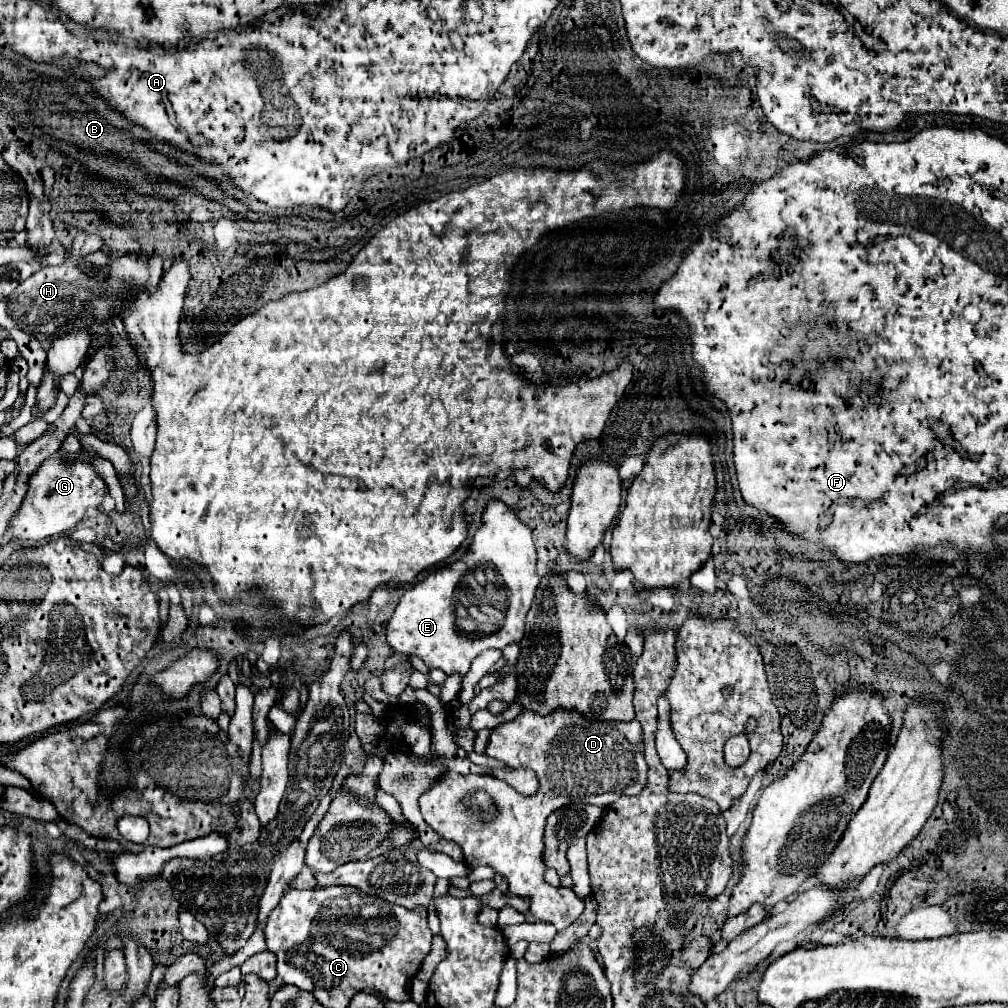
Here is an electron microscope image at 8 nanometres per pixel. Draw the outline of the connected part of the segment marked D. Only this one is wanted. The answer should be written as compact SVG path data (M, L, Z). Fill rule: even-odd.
M522 712L512 722L492 730L486 754L508 766L532 768L540 778L538 796L520 796L512 792L512 786L492 775L446 772L434 788L420 796L420 810L426 824L436 834L462 848L466 864L472 868L494 868L496 874L508 880L512 894L530 898L530 910L536 918L562 932L582 914L584 900L576 898L570 888L554 888L542 880L546 870L542 862L546 818L566 804L584 802L606 808L618 794L638 794L646 784L648 772L642 746L642 728L638 720L594 722L582 718L582 714L550 714L538 718L538 714ZM476 790L486 790L496 800L498 814L494 820L481 819L464 806L466 794Z

